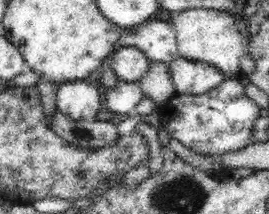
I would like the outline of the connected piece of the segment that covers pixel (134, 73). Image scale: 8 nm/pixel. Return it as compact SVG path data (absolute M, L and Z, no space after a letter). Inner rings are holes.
M121 43L114 50L112 68L119 81L137 82L149 70L152 61L137 47Z

